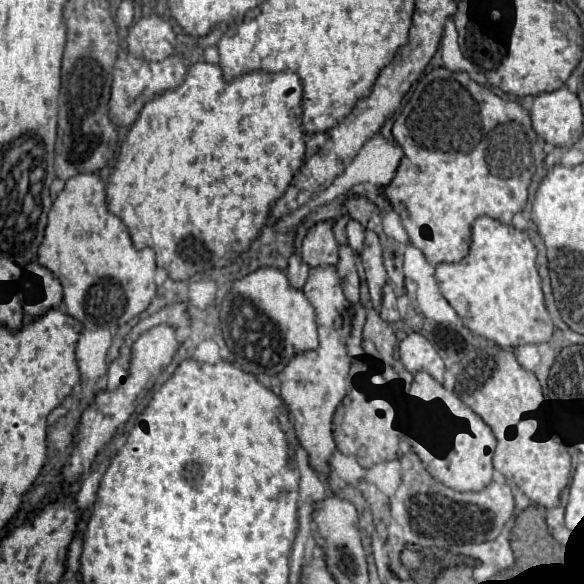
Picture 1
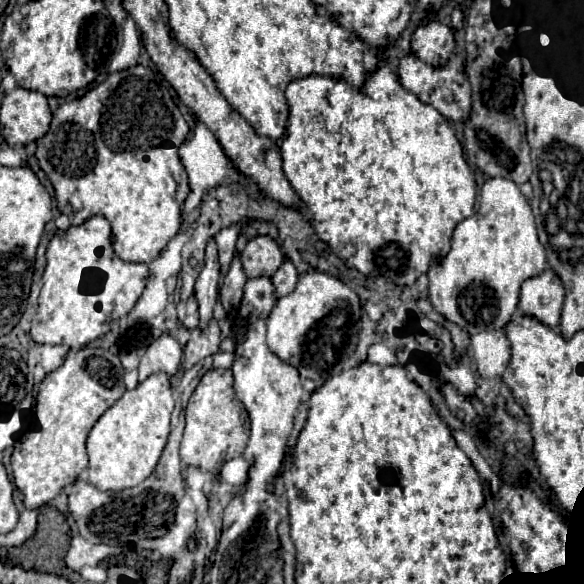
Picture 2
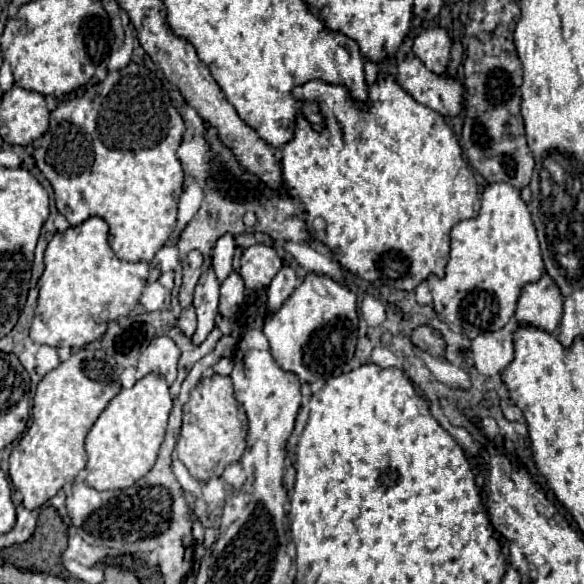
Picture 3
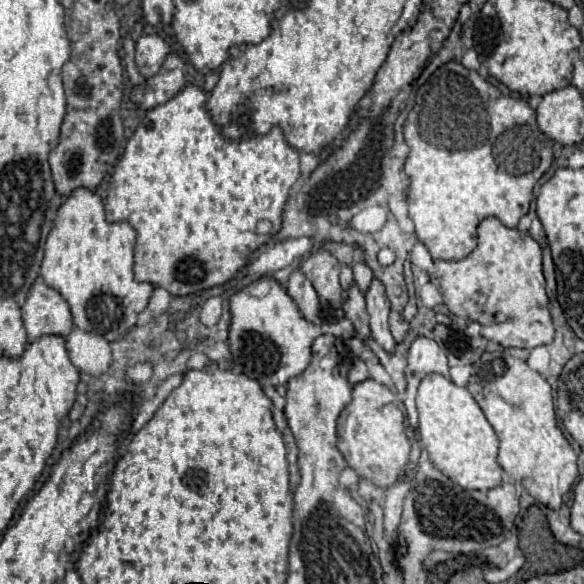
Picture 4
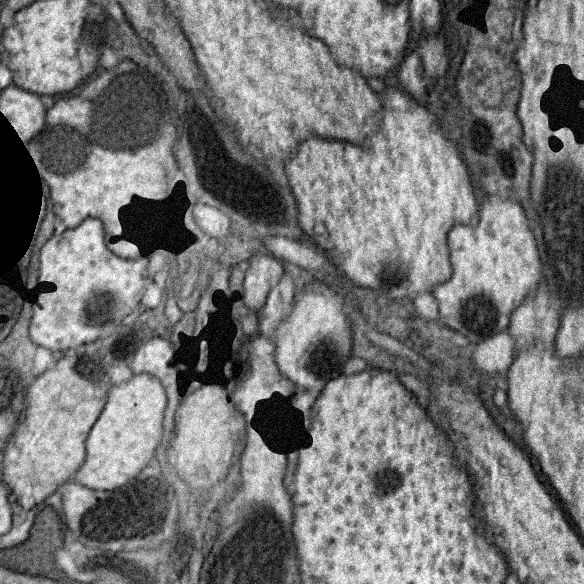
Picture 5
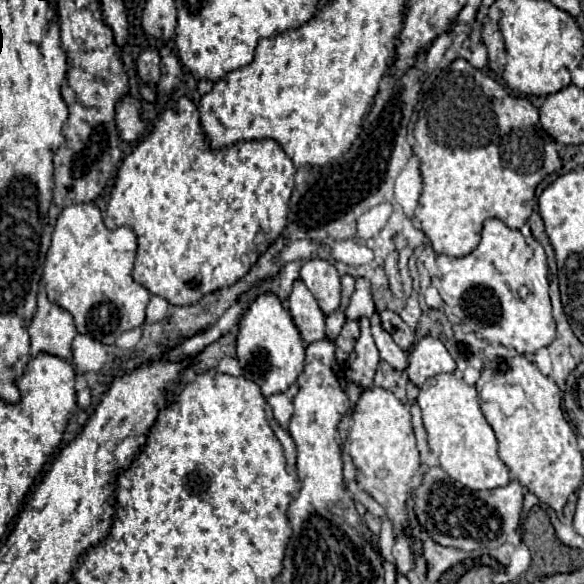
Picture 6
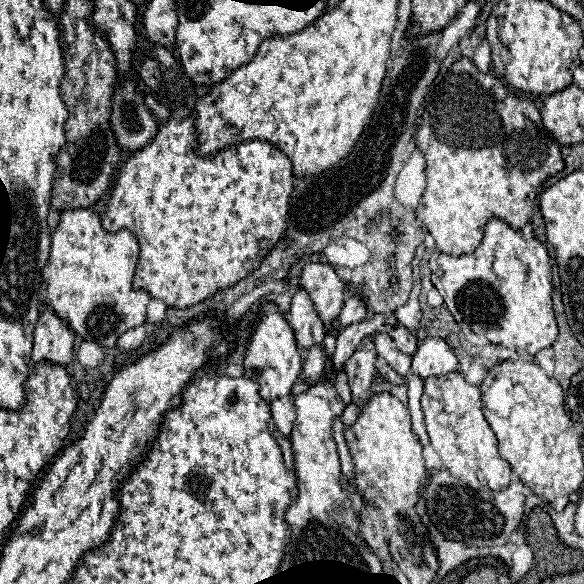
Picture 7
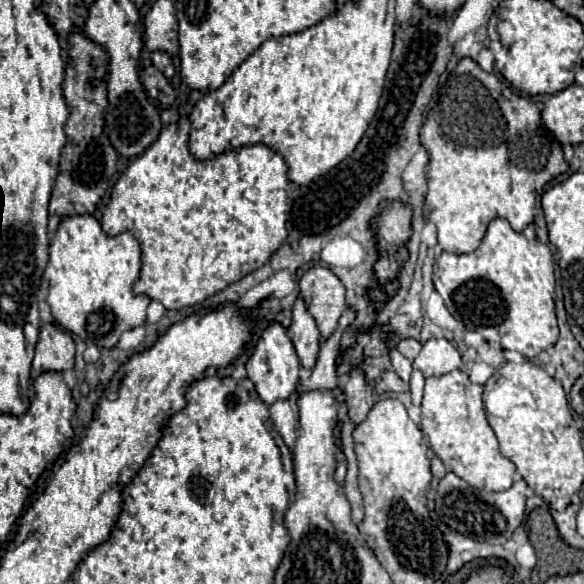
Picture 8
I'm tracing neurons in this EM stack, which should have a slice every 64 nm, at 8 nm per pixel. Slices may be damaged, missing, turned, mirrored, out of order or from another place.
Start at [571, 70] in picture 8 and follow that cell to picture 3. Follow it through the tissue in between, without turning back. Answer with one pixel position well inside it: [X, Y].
[54, 44]

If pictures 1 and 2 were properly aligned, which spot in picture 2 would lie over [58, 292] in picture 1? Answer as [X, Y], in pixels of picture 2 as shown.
[525, 292]

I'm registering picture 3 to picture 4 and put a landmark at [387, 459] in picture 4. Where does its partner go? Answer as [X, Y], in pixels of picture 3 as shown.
[196, 459]

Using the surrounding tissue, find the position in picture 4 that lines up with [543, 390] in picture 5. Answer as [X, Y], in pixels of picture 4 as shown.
[40, 390]

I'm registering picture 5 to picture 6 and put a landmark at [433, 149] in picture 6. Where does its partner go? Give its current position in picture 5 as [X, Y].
[150, 149]

